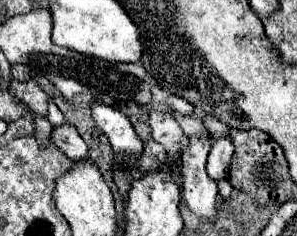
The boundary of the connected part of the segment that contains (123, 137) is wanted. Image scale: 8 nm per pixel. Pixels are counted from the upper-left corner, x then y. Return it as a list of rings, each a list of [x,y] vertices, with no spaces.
[[[93,104],[91,112],[93,112],[95,124],[109,138],[117,162],[121,162],[121,154],[139,154],[143,150],[143,146],[141,146],[143,142],[135,134],[135,130],[125,114],[121,114],[119,110],[113,110],[111,106],[105,106],[105,104]]]

